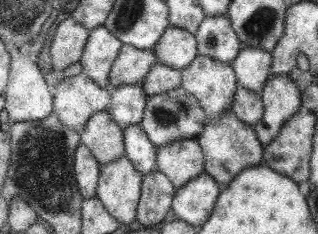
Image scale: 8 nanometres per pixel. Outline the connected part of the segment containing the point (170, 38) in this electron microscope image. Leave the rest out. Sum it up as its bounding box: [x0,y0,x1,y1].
[153,25,198,71]

